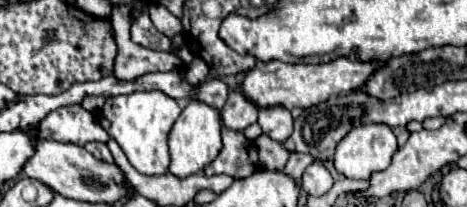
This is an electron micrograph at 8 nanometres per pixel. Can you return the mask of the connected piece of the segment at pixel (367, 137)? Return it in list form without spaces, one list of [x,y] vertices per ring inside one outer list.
[[[364,124],[364,126],[350,130],[342,138],[342,142],[338,144],[336,154],[334,154],[334,166],[346,178],[368,180],[372,174],[388,168],[388,162],[392,162],[392,156],[396,154],[396,150],[398,150],[396,136],[386,124]]]

